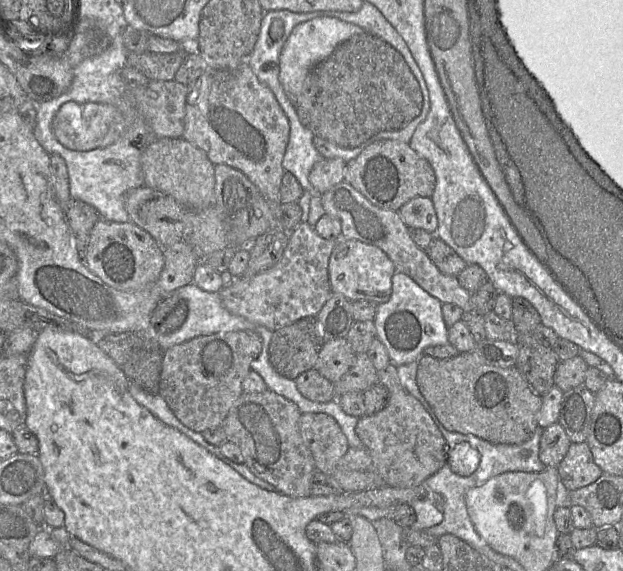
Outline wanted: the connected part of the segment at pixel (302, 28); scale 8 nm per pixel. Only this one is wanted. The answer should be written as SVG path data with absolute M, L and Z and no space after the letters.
M318 17L297 25L287 38L279 59L279 82L293 102L310 70L329 57L344 41L364 30L333 17Z

